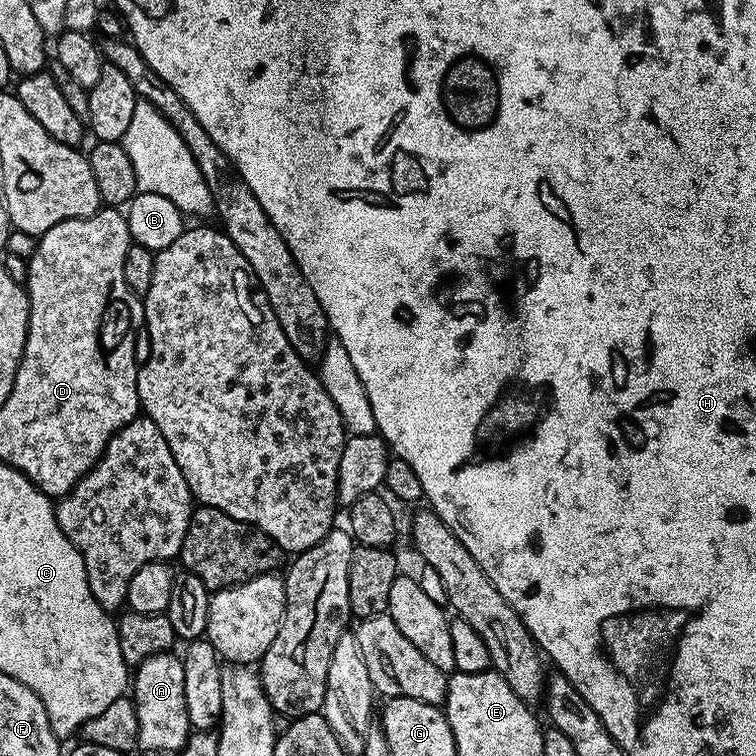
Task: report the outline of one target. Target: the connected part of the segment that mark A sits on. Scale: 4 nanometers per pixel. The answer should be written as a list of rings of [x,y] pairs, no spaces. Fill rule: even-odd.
[[[175,651],[159,652],[135,665],[130,680],[130,699],[138,714],[139,751],[171,752],[182,751],[190,733],[190,718],[186,718],[186,678],[184,662]]]

